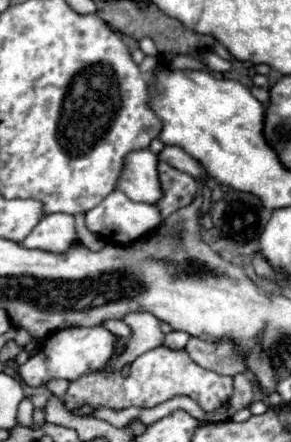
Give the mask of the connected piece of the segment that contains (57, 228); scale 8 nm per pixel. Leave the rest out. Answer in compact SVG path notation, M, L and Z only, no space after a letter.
M54 213L54 215L44 215L22 245L28 249L66 253L74 243L76 243L74 217L66 213Z

